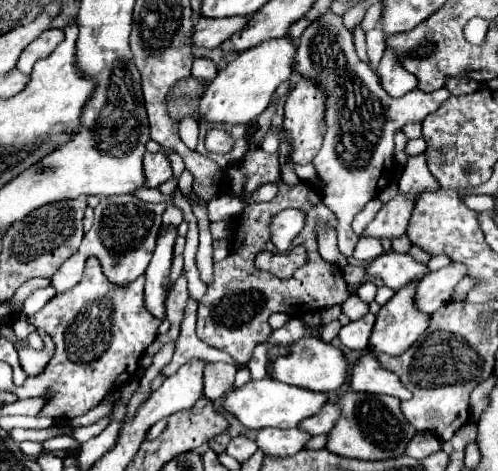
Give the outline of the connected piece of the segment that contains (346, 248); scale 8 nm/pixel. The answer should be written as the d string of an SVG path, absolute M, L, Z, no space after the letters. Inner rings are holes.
M326 11L308 25L298 39L294 71L314 81L326 93L326 133L312 165L318 177L326 181L324 203L338 217L338 249L344 257L350 257L360 239L350 227L354 215L394 179L396 131L408 123L422 123L426 115L438 111L450 93L442 87L432 93L414 89L400 99L388 97L380 87L378 75L358 59L352 31L348 31L342 25L342 17L332 11Z

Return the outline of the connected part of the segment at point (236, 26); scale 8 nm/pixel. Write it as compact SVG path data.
M230 17L230 19L198 19L194 23L194 47L218 47L230 33L240 31L246 25L248 17Z

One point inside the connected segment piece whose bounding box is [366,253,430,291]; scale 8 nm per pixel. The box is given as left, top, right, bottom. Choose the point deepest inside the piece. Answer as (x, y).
(396, 269)

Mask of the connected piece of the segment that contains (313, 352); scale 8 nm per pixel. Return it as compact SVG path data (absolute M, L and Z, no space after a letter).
M304 337L298 339L294 345L290 345L290 351L286 355L280 355L270 369L270 377L294 387L302 387L302 389L310 389L310 391L334 391L338 389L348 375L348 365L344 359L344 353L340 349L336 349L330 343L324 343L322 339L314 339L314 337Z

